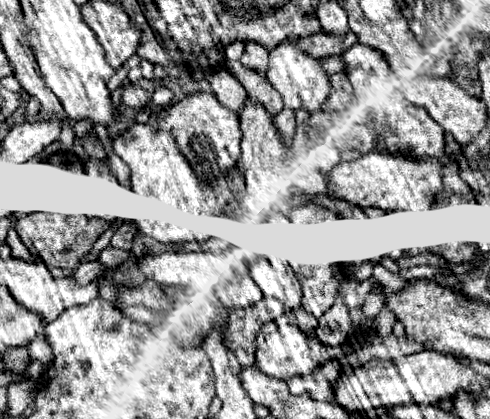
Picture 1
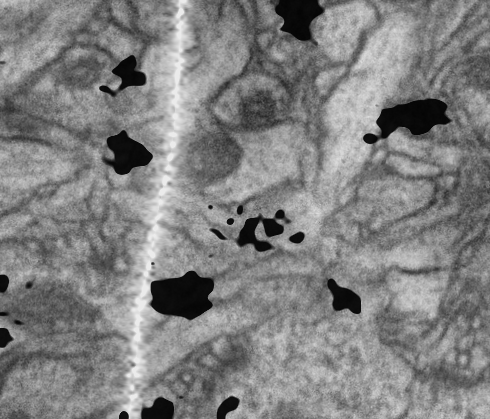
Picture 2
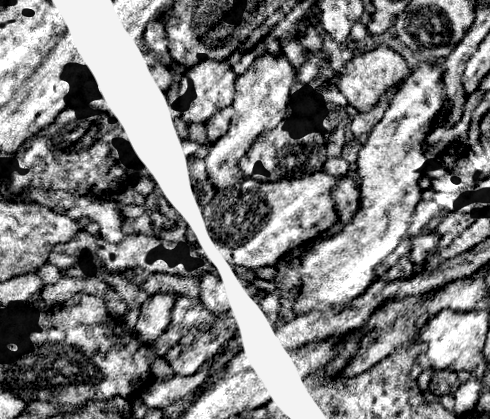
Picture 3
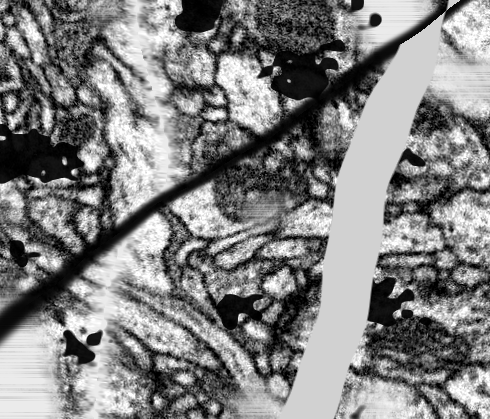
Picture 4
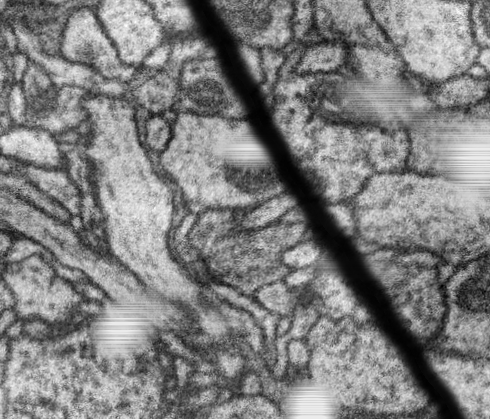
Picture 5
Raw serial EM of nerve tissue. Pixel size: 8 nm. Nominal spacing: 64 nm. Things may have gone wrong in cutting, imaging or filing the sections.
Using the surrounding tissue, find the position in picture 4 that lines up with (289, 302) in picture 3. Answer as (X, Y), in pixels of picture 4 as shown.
(170, 270)

